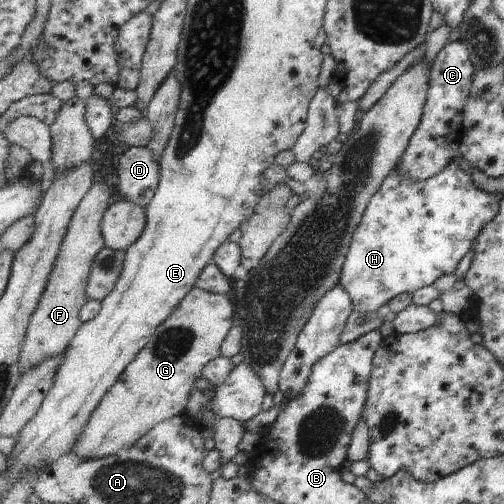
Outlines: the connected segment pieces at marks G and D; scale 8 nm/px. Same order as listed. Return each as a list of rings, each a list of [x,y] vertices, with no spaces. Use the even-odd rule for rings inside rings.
[[[197,286],[193,288],[175,312],[155,330],[148,345],[139,352],[139,356],[131,362],[115,386],[107,392],[91,416],[89,426],[79,439],[79,444],[75,444],[73,453],[85,457],[113,456],[123,448],[131,448],[138,444],[143,436],[158,424],[183,414],[189,404],[195,380],[203,378],[203,370],[207,364],[222,355],[222,344],[226,342],[231,328],[236,324],[233,316],[235,316],[235,305],[232,296],[209,292]]]
[[[129,147],[116,169],[116,192],[133,203],[147,208],[157,194],[162,179],[162,160],[147,147]]]

